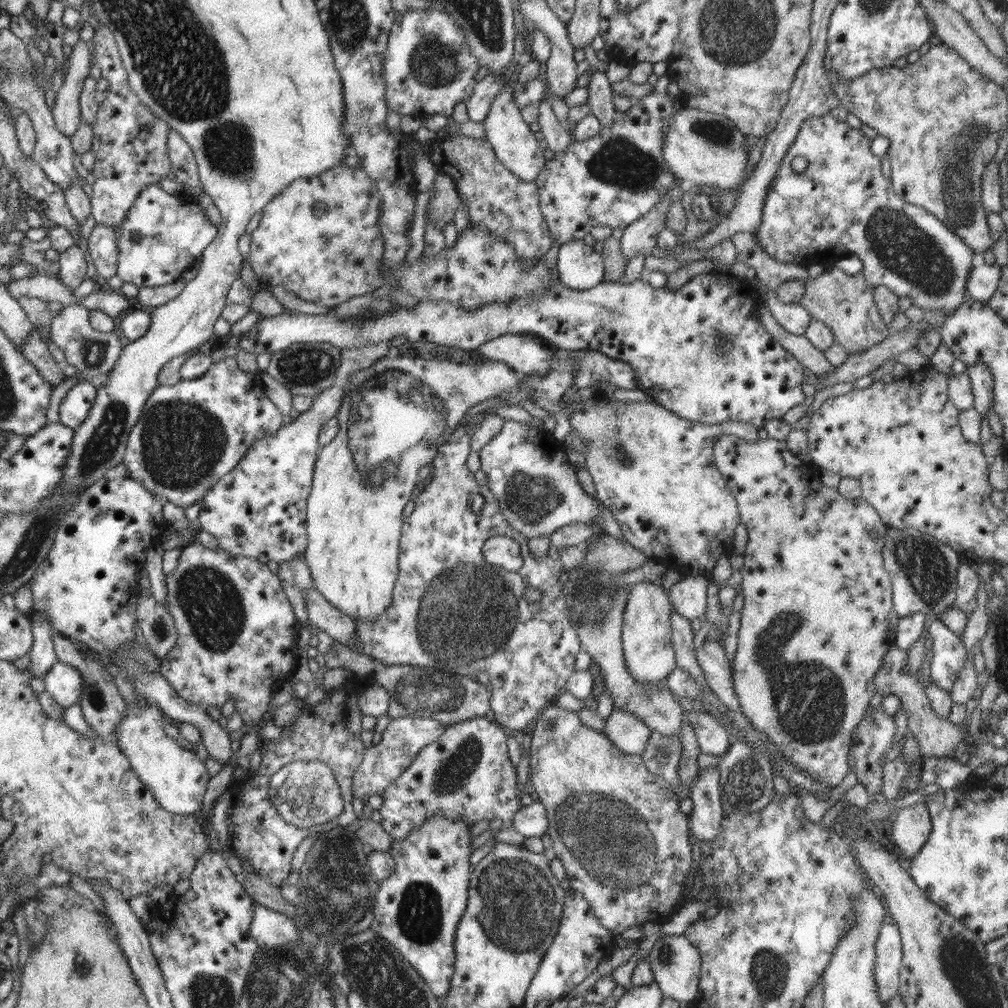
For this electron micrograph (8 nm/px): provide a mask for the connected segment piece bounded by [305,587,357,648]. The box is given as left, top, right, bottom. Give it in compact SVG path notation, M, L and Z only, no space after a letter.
M314 587L305 590L307 620L316 629L322 629L333 641L355 648L356 625L347 614L338 610Z

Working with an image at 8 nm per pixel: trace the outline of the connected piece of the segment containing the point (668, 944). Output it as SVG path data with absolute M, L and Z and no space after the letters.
M683 934L661 935L647 955L647 962L650 963L655 984L659 986L664 996L672 998L678 1003L691 1003L698 995L700 970L702 970L700 953Z

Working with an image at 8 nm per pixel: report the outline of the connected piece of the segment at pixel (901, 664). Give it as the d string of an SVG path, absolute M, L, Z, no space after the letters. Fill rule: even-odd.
M892 646L882 659L880 668L875 676L875 689L877 694L896 695L901 702L901 709L904 710L907 718L907 730L916 737L920 747L920 754L926 757L948 757L952 755L958 742L965 739L967 733L963 723L959 725L940 718L931 707L929 698L926 696L923 678L919 675L909 673L908 653L901 648Z

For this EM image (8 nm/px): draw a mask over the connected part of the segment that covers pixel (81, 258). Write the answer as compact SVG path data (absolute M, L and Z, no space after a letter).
M78 245L67 248L60 253L59 262L59 279L62 285L68 287L70 291L75 291L86 277L86 256Z

